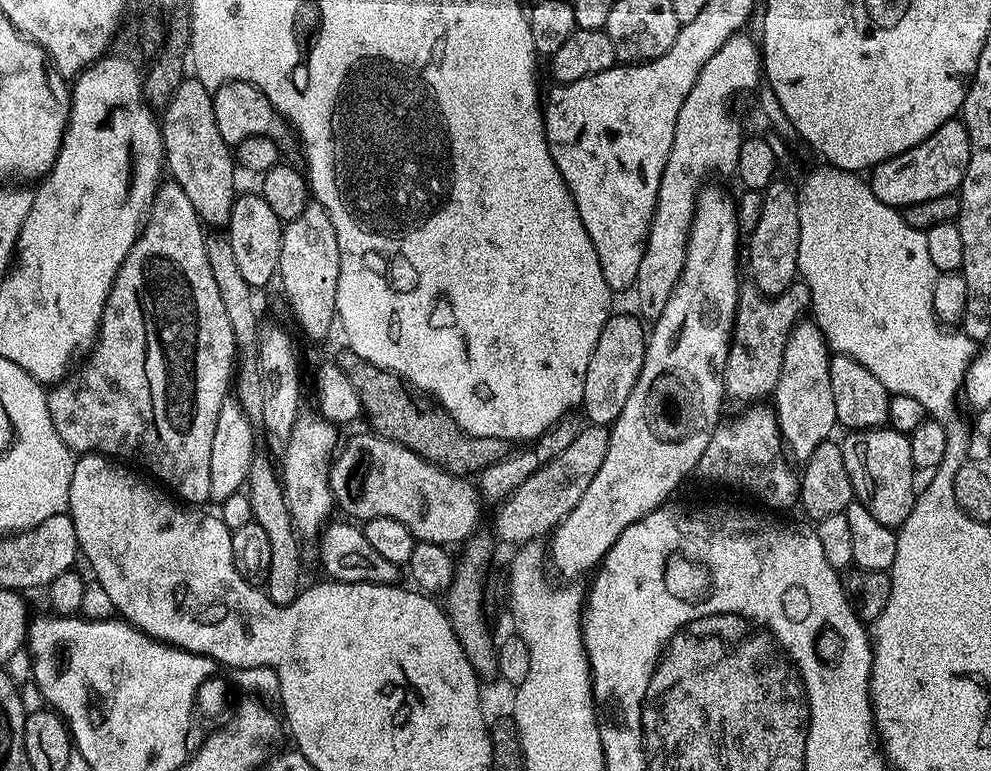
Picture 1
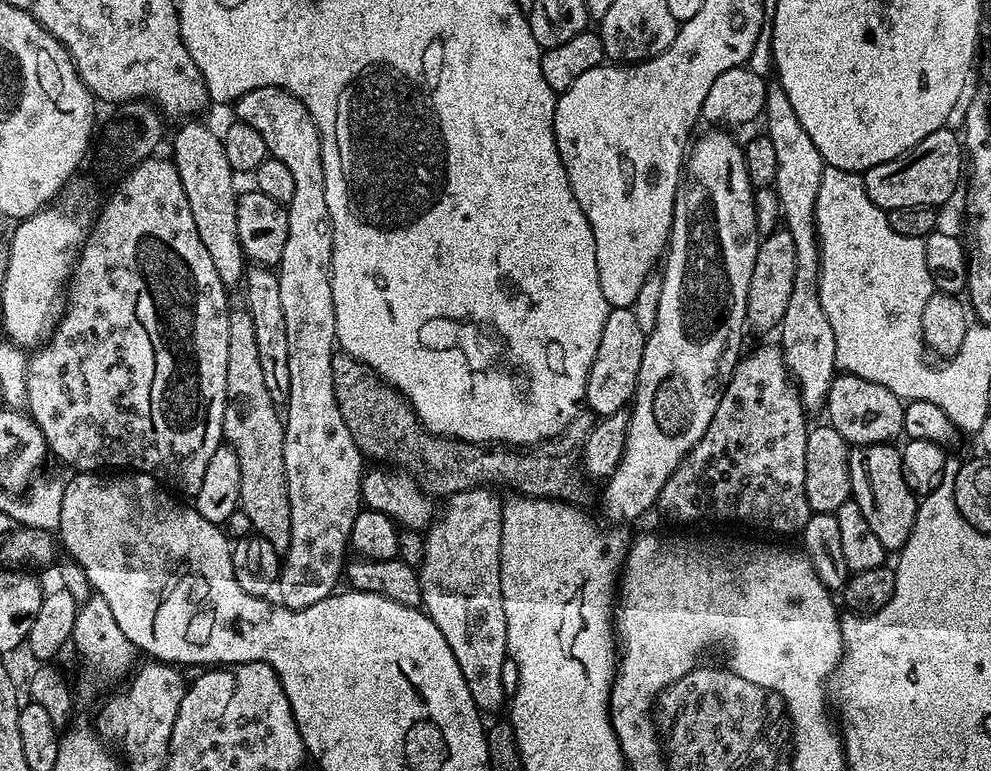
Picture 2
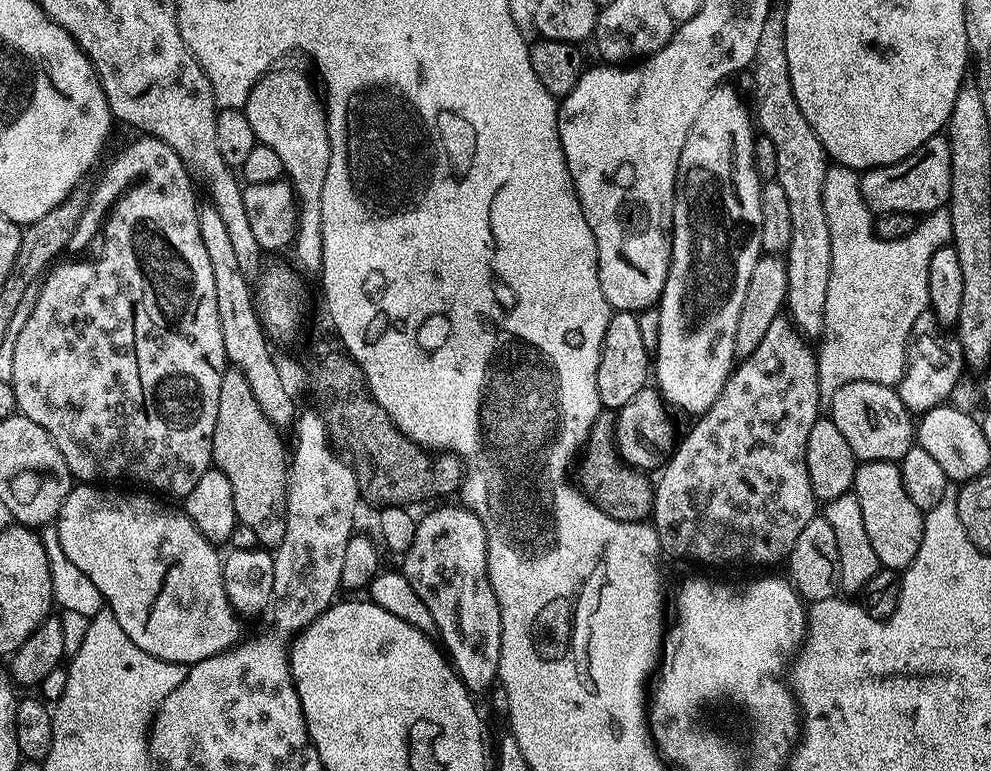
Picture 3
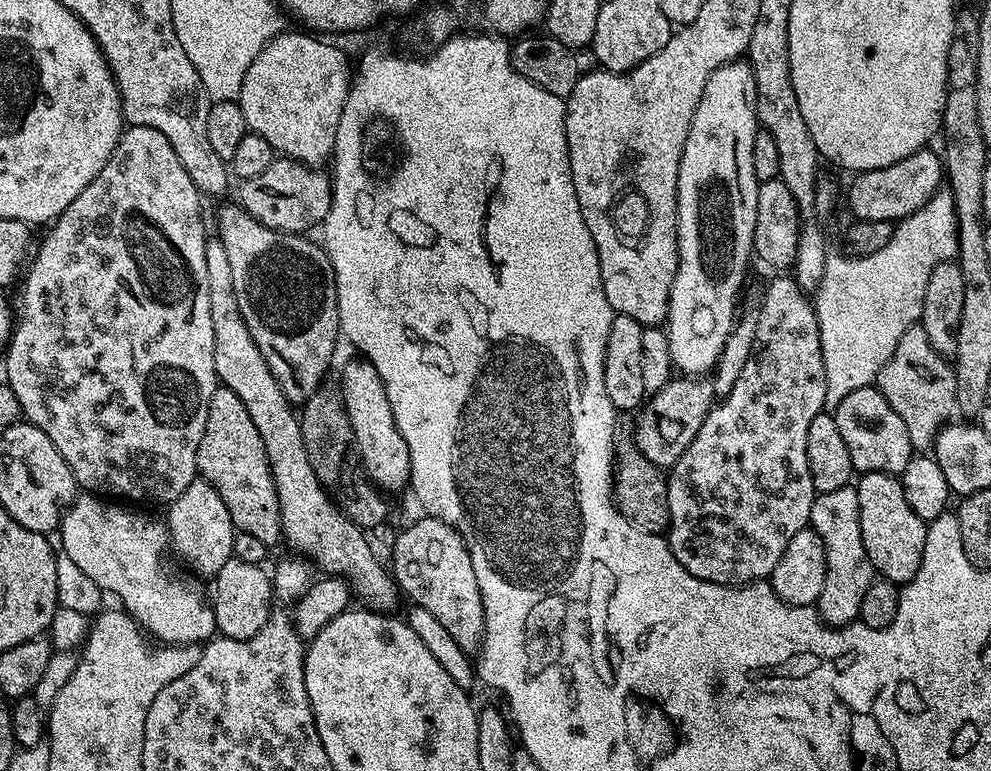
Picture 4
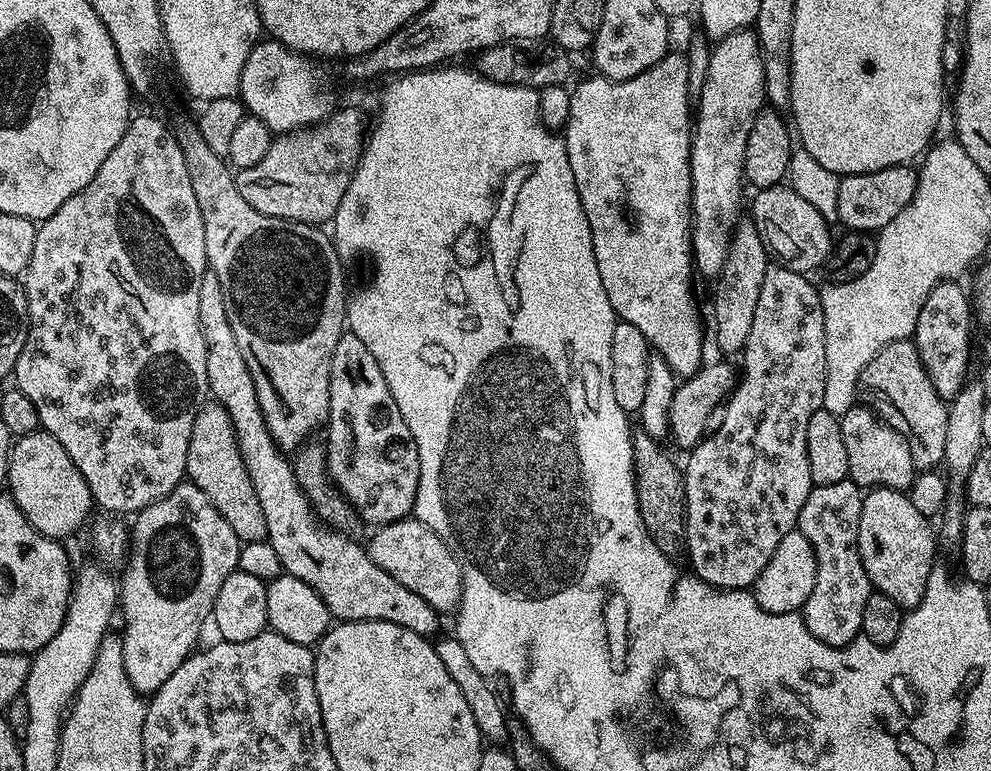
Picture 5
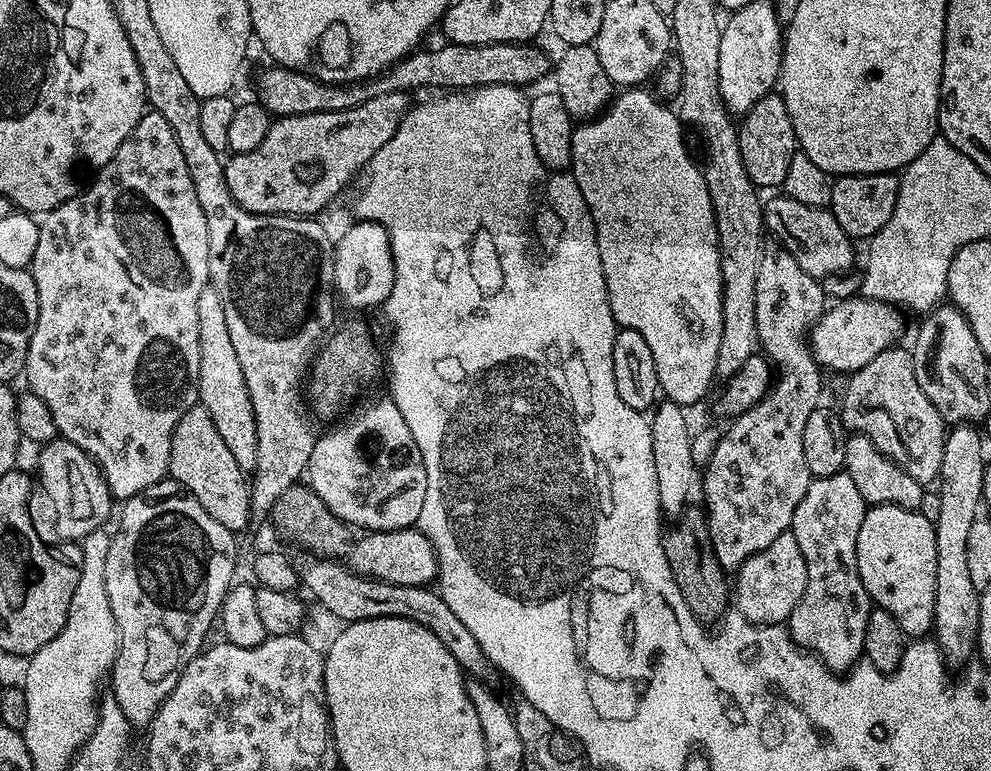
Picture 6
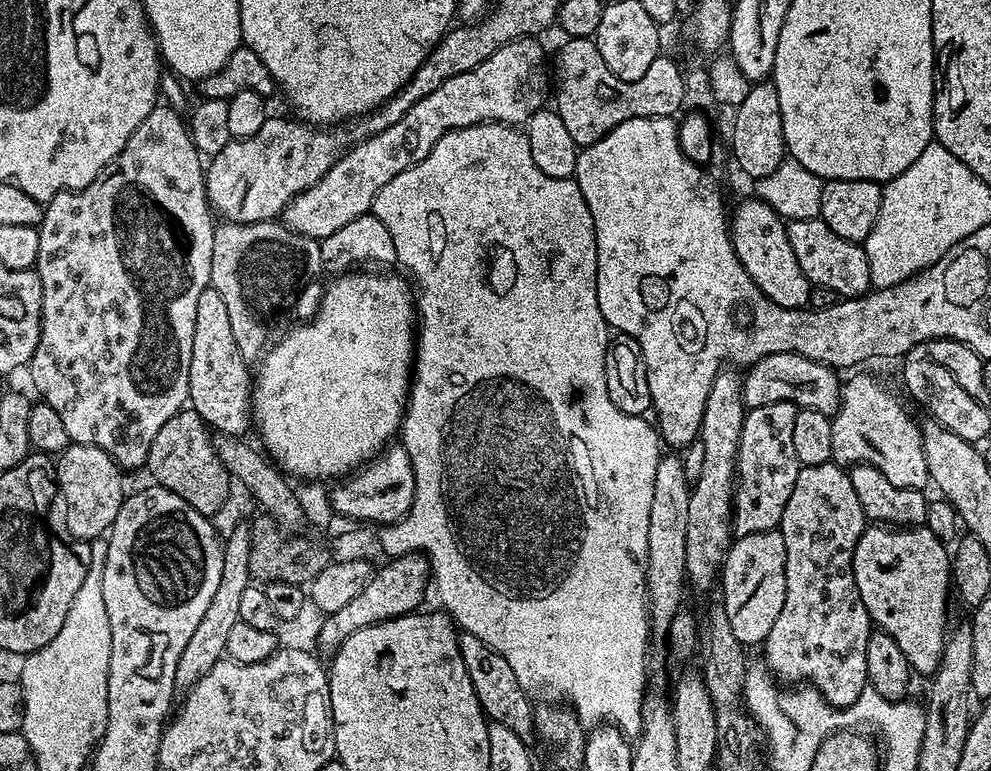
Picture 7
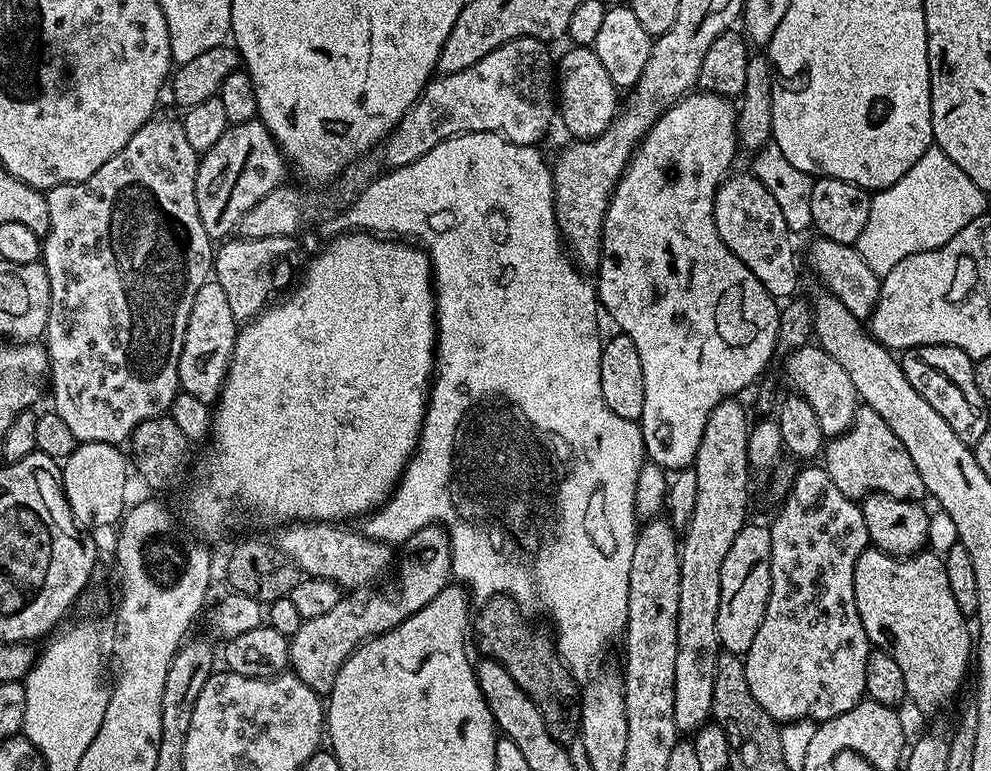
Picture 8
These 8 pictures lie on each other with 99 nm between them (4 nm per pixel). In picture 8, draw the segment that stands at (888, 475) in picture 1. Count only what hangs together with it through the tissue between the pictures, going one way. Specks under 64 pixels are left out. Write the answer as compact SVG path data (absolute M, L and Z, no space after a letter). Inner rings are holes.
M865 548L854 566L854 602L862 618L862 626L873 649L890 654L906 678L907 699L920 708L944 708L960 692L964 675L969 675L974 660L974 636L969 621L958 610L954 594L950 594L950 578L946 578L943 555L921 550L914 556L887 556L879 548Z

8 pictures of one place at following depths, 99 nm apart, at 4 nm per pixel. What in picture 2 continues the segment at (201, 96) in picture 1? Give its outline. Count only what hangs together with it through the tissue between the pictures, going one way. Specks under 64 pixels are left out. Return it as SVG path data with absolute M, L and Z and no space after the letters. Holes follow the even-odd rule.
M188 118L181 123L184 125L172 140L170 159L176 165L178 178L182 178L182 190L186 190L186 202L190 202L190 214L194 214L198 238L202 238L202 246L206 246L206 251L210 253L218 278L222 278L226 286L239 285L246 271L246 257L238 238L237 177L226 159L223 139L200 122L196 118Z

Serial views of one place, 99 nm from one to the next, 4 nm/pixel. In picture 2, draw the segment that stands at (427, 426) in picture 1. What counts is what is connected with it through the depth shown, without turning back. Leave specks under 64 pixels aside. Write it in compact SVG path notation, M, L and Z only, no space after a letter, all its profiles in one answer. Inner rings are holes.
M336 350L332 354L332 373L334 374L334 398L338 402L338 410L342 410L342 418L346 418L346 426L358 446L358 450L369 461L381 465L402 466L403 471L413 477L417 484L433 498L447 498L455 492L465 492L471 488L487 485L487 480L501 480L504 484L513 484L517 493L562 500L573 506L588 506L592 500L592 492L588 489L589 481L582 475L582 453L584 443L594 430L598 419L595 412L581 410L567 426L551 440L543 440L535 446L492 446L471 444L468 440L454 440L451 436L435 435L416 417L416 411L397 392L391 384L385 382L370 366L366 366L358 358L346 351Z

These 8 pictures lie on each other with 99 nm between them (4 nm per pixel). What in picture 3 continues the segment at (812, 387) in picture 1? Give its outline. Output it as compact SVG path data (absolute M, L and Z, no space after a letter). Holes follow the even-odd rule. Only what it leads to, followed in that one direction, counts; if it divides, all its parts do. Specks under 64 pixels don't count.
M769 11L765 18L762 32L758 37L758 48L752 60L750 75L752 75L753 101L751 100L751 103L754 105L754 120L762 135L770 138L770 142L774 145L774 158L778 158L775 183L782 186L782 191L785 192L790 205L790 246L784 261L788 283L786 315L801 336L819 337L824 331L826 290L830 290L830 226L826 226L826 210L822 210L822 186L826 182L826 170L830 166L830 161L822 142L818 142L818 134L814 134L810 122L806 122L806 114L798 110L798 98L794 98L792 93L790 66L786 66L783 11Z

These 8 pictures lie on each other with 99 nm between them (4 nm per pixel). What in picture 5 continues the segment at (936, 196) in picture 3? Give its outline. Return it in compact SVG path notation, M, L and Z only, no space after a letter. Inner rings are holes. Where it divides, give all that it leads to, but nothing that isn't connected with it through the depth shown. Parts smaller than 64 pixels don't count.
M908 164L886 166L886 170L874 170L870 174L854 174L843 177L838 186L837 221L853 232L879 233L886 222L894 222L902 210L914 198L918 172Z

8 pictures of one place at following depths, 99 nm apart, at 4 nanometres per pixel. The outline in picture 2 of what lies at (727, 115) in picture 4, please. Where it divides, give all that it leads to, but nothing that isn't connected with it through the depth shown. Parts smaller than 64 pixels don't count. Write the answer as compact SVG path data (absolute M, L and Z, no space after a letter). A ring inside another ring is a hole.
M731 131L708 132L700 141L693 143L690 148L690 155L686 160L686 186L681 187L676 194L674 210L672 211L672 233L668 235L668 247L666 249L666 259L663 261L662 268L668 271L668 276L662 279L662 298L658 301L658 318L654 330L647 333L644 341L644 353L642 354L642 366L638 370L638 382L636 383L636 394L632 398L630 405L630 415L628 417L628 433L626 442L622 450L620 465L614 470L614 474L609 476L604 488L604 512L609 516L609 521L624 522L620 520L636 520L648 507L655 505L660 499L662 486L666 486L666 478L674 474L674 470L686 458L688 451L697 444L706 434L706 426L710 426L710 418L714 418L714 410L718 410L718 402L722 402L724 387L728 385L728 380L732 376L732 371L736 369L736 364L742 359L740 343L744 340L746 333L746 294L750 290L750 274L754 274L754 258L758 258L758 246L762 239L760 232L756 228L754 218L754 202L752 197L754 189L750 178L746 174L746 162L744 161L743 147L731 136Z

